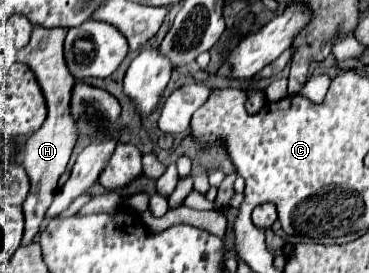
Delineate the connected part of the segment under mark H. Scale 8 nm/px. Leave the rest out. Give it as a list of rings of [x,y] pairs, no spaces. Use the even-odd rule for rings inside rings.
[[[33,27],[33,35],[31,35],[29,45],[17,53],[17,61],[27,63],[31,67],[31,71],[35,73],[35,77],[43,89],[43,95],[47,99],[47,111],[49,111],[41,129],[35,131],[27,139],[25,153],[23,153],[23,167],[31,179],[31,189],[29,189],[29,195],[23,203],[25,233],[23,233],[21,245],[29,245],[33,241],[33,237],[39,233],[41,223],[45,219],[45,213],[55,197],[57,179],[65,171],[69,157],[71,157],[71,151],[75,147],[75,141],[77,141],[77,125],[75,125],[75,119],[71,117],[71,111],[69,111],[71,91],[75,85],[75,79],[71,79],[71,75],[67,71],[67,63],[63,59],[63,39],[65,39],[65,31],[43,31],[43,27]]]

